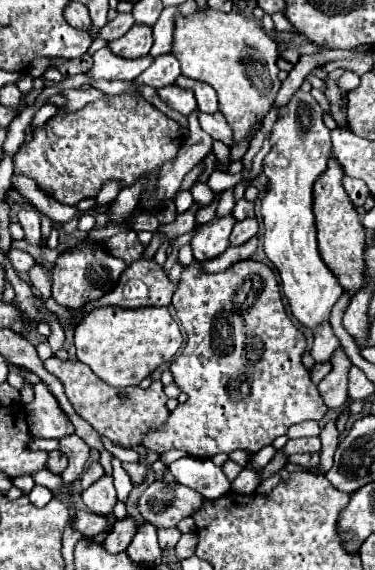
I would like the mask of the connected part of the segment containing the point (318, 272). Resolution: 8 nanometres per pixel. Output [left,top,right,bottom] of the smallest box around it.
[261,91,343,333]

